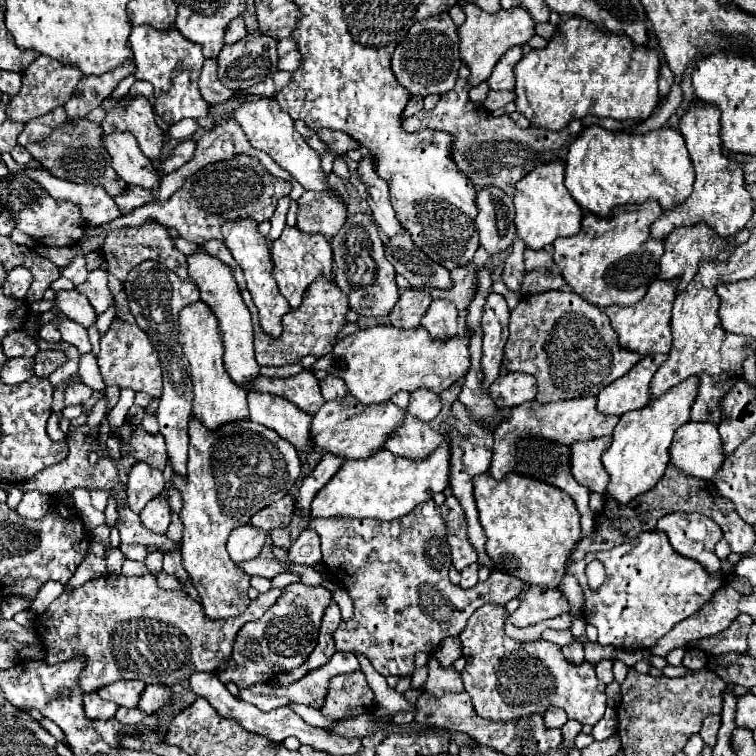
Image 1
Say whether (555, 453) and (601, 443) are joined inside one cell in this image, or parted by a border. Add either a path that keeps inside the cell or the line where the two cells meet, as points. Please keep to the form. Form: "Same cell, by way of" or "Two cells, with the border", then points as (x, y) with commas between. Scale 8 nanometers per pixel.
Two cells, with the border (571, 446), (571, 470), (574, 479), (578, 481), (580, 485), (587, 487), (591, 492)

